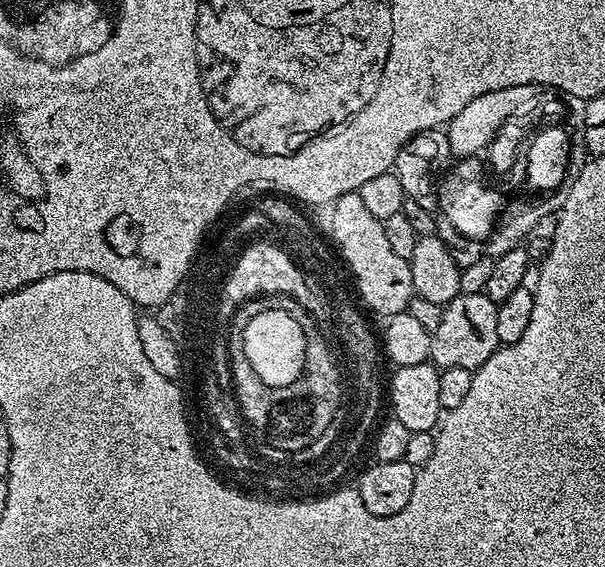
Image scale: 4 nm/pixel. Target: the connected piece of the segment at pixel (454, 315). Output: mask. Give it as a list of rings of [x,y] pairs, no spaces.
[[[484,292],[478,294],[458,293],[442,310],[442,323],[438,330],[431,332],[430,354],[428,360],[437,368],[463,368],[478,369],[484,365],[486,358],[490,358],[501,347],[498,338],[498,310],[494,303]]]

